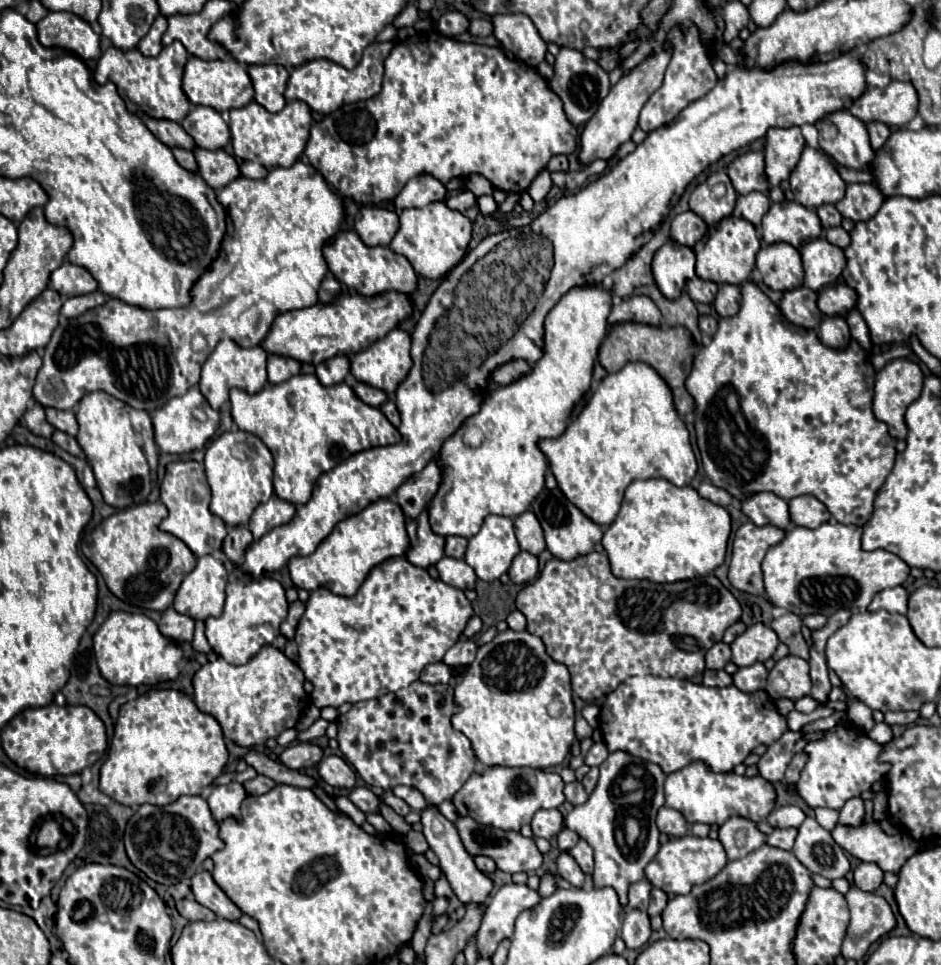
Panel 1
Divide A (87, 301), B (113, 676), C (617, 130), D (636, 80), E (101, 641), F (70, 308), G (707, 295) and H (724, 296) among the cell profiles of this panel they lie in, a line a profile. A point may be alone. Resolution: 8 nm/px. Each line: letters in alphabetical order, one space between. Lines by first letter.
A F
B E
C D
G
H

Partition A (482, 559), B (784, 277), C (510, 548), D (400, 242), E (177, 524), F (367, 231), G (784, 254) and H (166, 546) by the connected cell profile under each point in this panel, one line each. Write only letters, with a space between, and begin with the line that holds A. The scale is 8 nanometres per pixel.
A C
B G
D
E
F
H

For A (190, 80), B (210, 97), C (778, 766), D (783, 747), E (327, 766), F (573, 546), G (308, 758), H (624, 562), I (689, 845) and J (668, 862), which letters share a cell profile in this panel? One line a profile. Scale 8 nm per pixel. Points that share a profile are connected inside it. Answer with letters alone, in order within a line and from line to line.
A B
C D
E
F
G
H
I J

